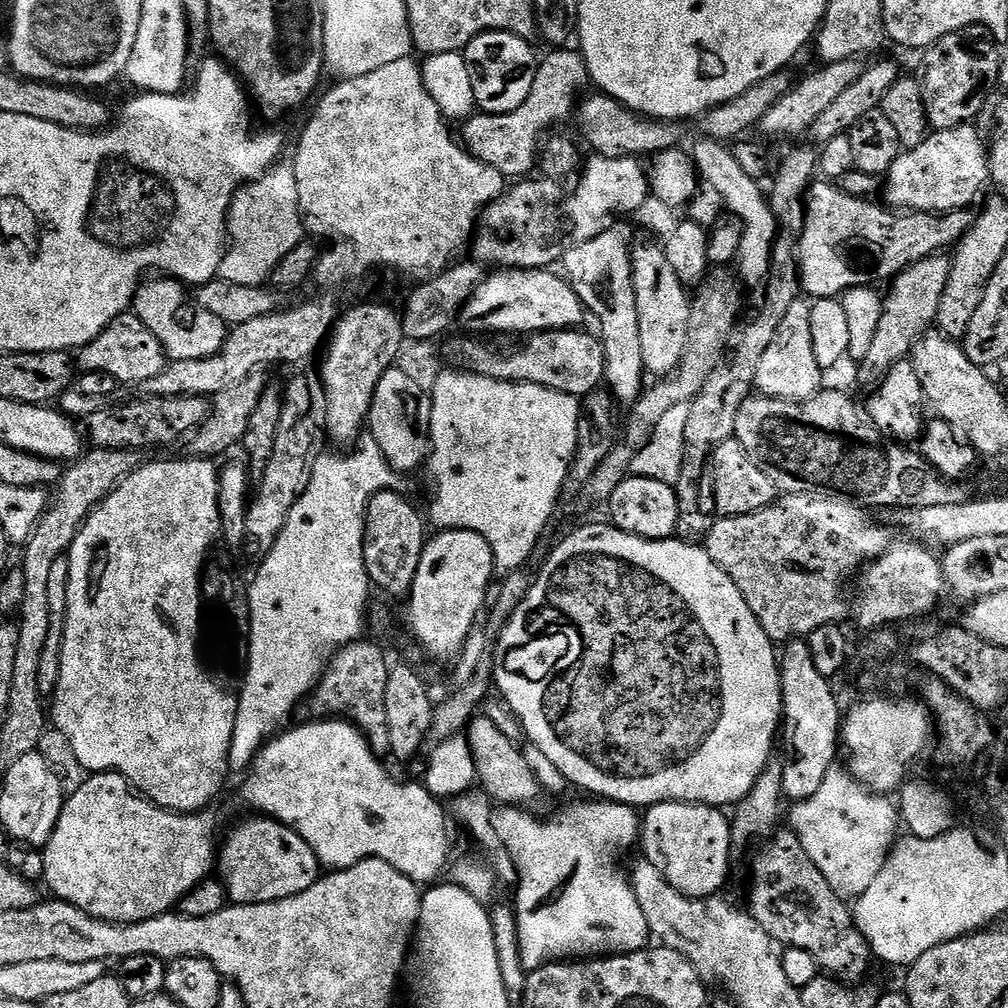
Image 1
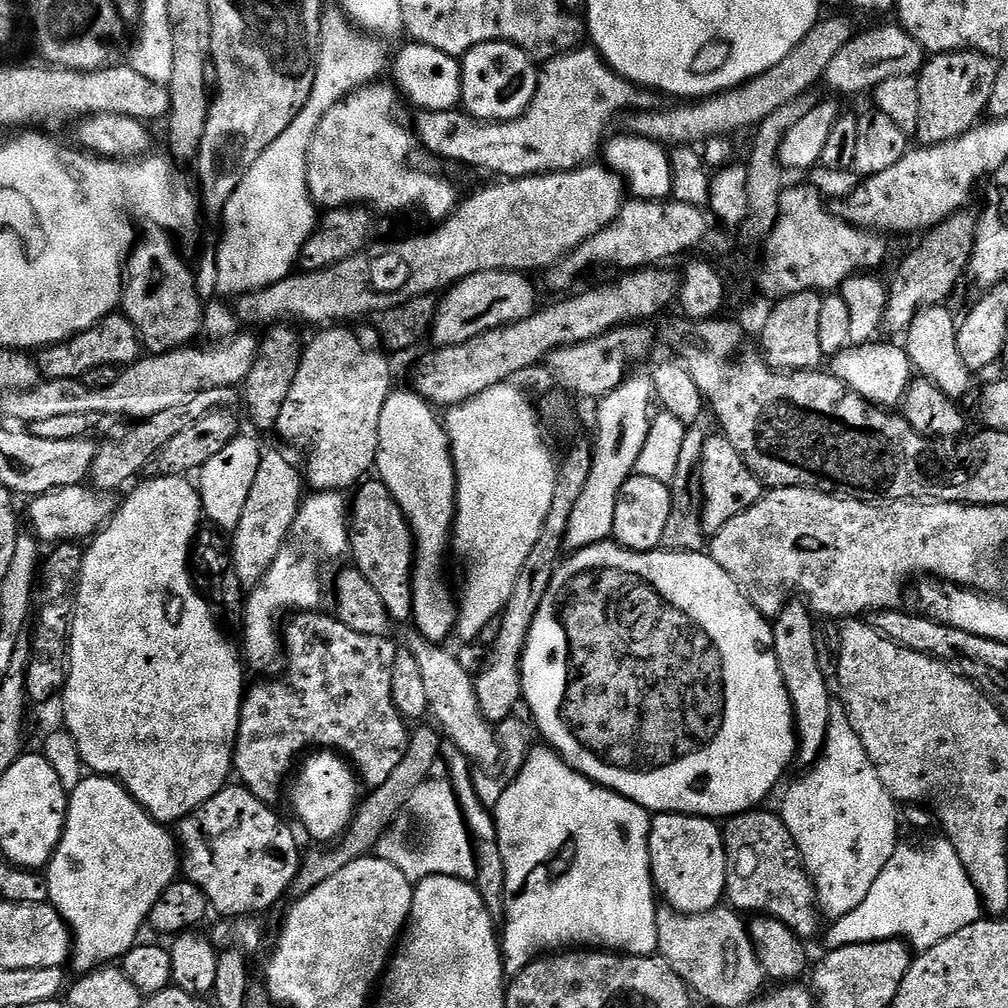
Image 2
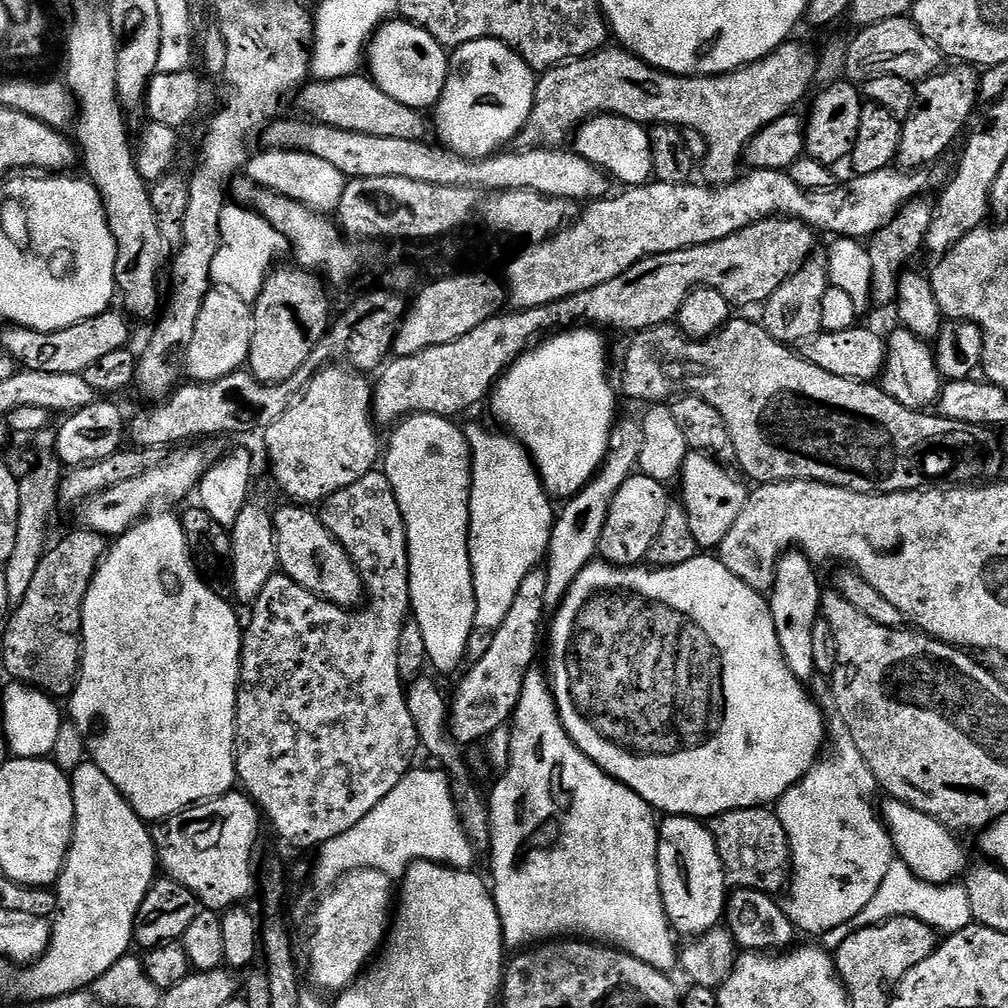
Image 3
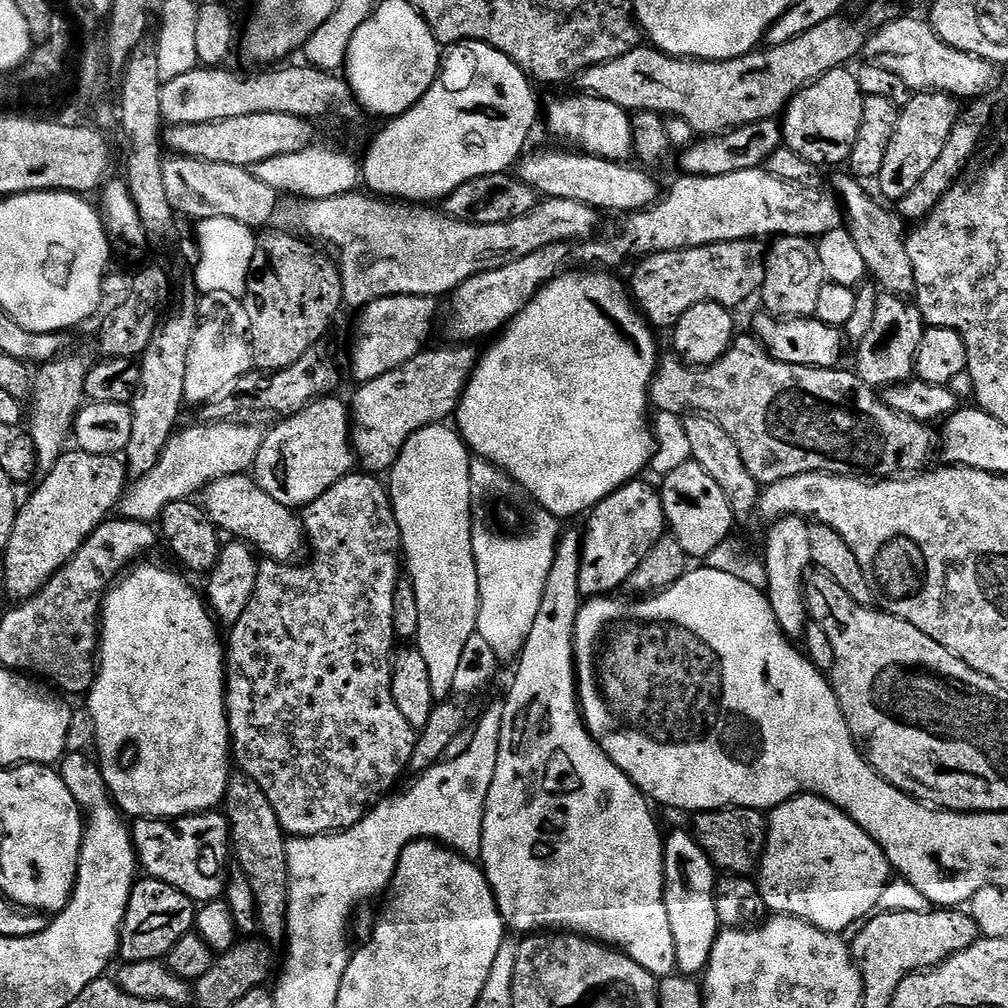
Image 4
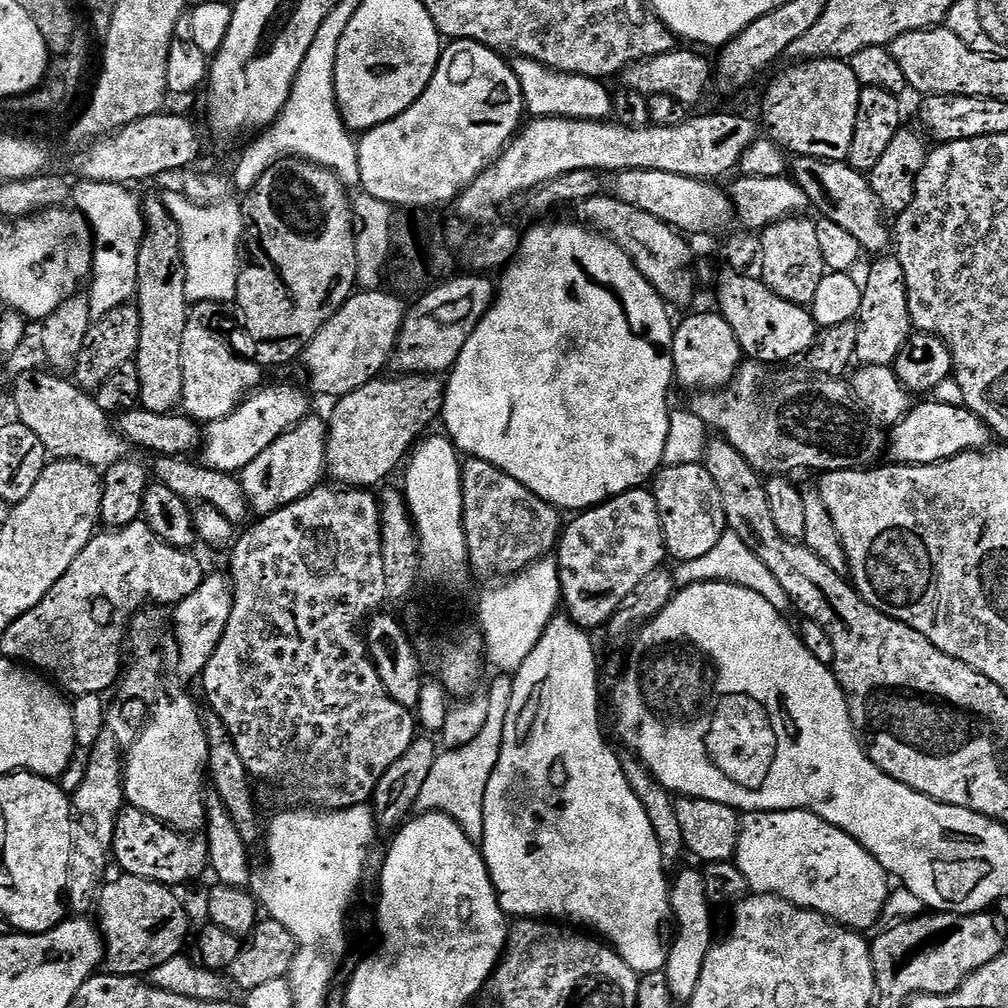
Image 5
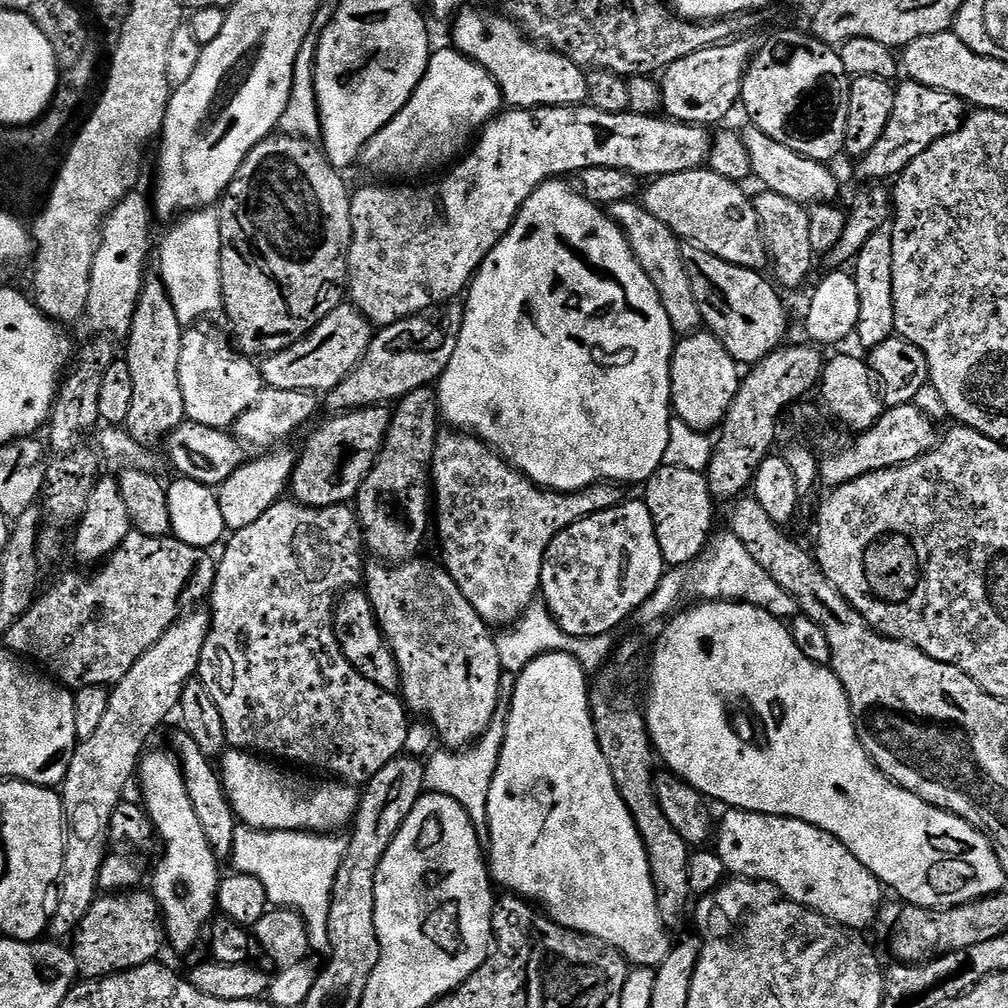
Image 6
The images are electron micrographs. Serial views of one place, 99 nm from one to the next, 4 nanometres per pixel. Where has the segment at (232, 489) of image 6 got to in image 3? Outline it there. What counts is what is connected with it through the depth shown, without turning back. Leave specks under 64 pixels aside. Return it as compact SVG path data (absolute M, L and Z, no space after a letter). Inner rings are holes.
M329 366L320 369L313 376L303 396L291 404L269 428L263 429L264 448L268 451L268 464L276 484L288 495L289 501L301 506L316 506L338 490L354 486L358 478L366 478L377 467L382 456L382 440L376 437L378 431L372 415L372 390L367 375L348 366Z

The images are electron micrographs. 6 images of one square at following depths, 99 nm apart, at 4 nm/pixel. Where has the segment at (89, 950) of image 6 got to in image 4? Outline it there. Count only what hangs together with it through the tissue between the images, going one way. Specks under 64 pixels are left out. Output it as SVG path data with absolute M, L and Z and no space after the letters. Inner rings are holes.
M151 878L137 879L132 888L128 915L126 917L126 936L136 940L135 959L163 961L168 952L183 936L193 931L196 923L198 905L182 890L174 890L174 886L166 886L166 882L158 882Z

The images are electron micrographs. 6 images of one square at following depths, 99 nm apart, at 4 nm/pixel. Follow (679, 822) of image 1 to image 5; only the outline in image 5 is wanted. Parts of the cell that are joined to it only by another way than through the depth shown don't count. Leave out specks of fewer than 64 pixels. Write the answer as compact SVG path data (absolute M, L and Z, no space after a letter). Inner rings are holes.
M688 868L680 872L670 884L670 899L674 917L675 932L672 947L668 950L668 961L663 974L668 979L668 985L673 998L678 1002L692 999L694 990L698 990L698 978L702 978L702 966L706 962L706 954L714 943L712 936L713 905L709 904L704 893L703 871Z

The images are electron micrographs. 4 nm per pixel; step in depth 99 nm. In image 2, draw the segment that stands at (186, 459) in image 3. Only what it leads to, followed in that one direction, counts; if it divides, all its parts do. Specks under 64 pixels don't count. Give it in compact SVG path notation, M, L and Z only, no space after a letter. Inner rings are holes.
M75 484L74 486L62 486L55 492L43 492L41 496L35 497L28 508L28 520L32 523L30 528L31 535L37 540L48 546L55 546L61 542L80 542L80 539L91 538L112 519L118 507L117 493L112 490L97 490L84 484Z

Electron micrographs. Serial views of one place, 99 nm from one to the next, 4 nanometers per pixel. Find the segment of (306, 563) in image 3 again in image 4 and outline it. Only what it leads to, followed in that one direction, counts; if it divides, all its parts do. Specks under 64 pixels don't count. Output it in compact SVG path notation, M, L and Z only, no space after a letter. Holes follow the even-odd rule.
M241 474L238 476L223 476L212 480L202 489L202 507L208 517L216 523L221 532L229 532L237 541L247 542L257 553L263 554L269 560L292 562L297 558L300 551L305 551L306 537L301 517L293 509L282 506L282 502L274 502L266 490L256 485L251 475Z

